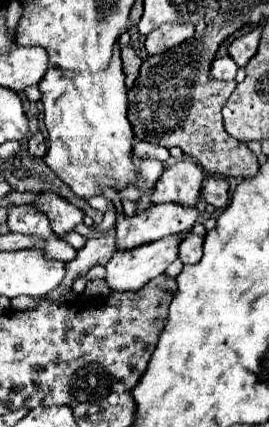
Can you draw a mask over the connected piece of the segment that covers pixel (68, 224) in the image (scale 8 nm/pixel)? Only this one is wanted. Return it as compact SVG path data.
M43 191L41 195L37 195L37 199L33 199L31 205L39 207L43 213L47 213L47 217L51 221L51 229L59 237L73 231L75 225L79 225L83 221L83 211L53 191Z

